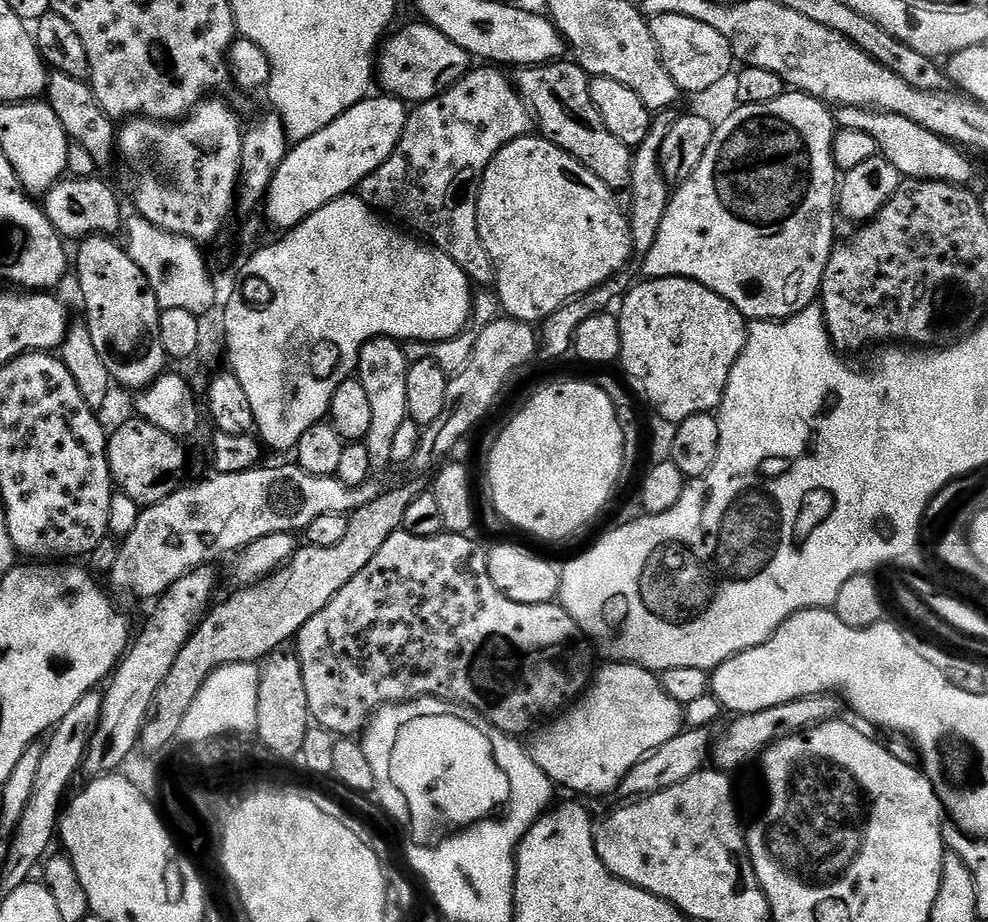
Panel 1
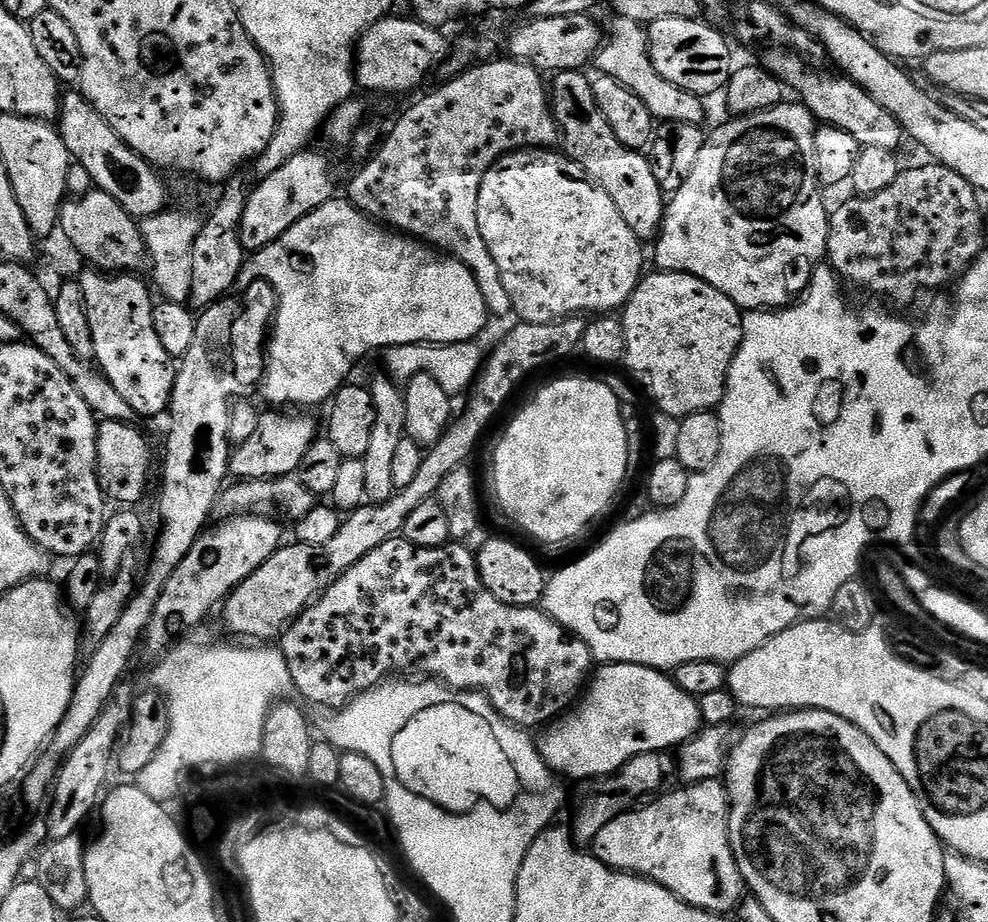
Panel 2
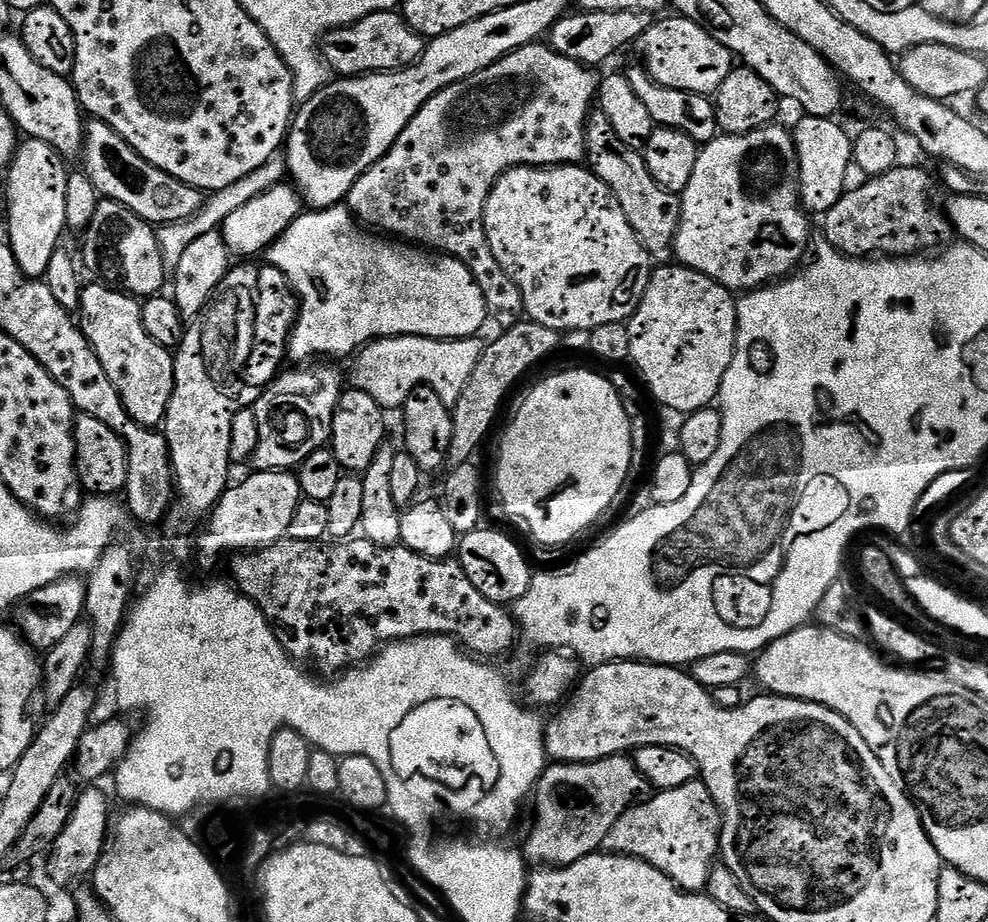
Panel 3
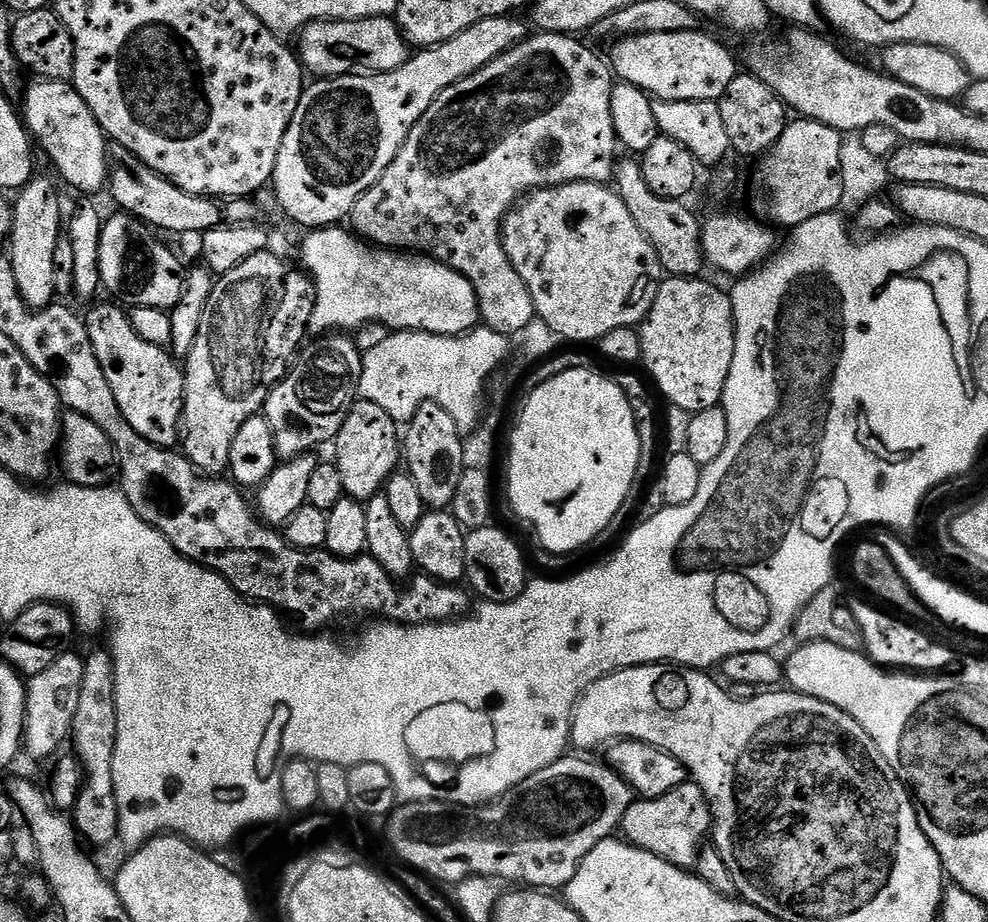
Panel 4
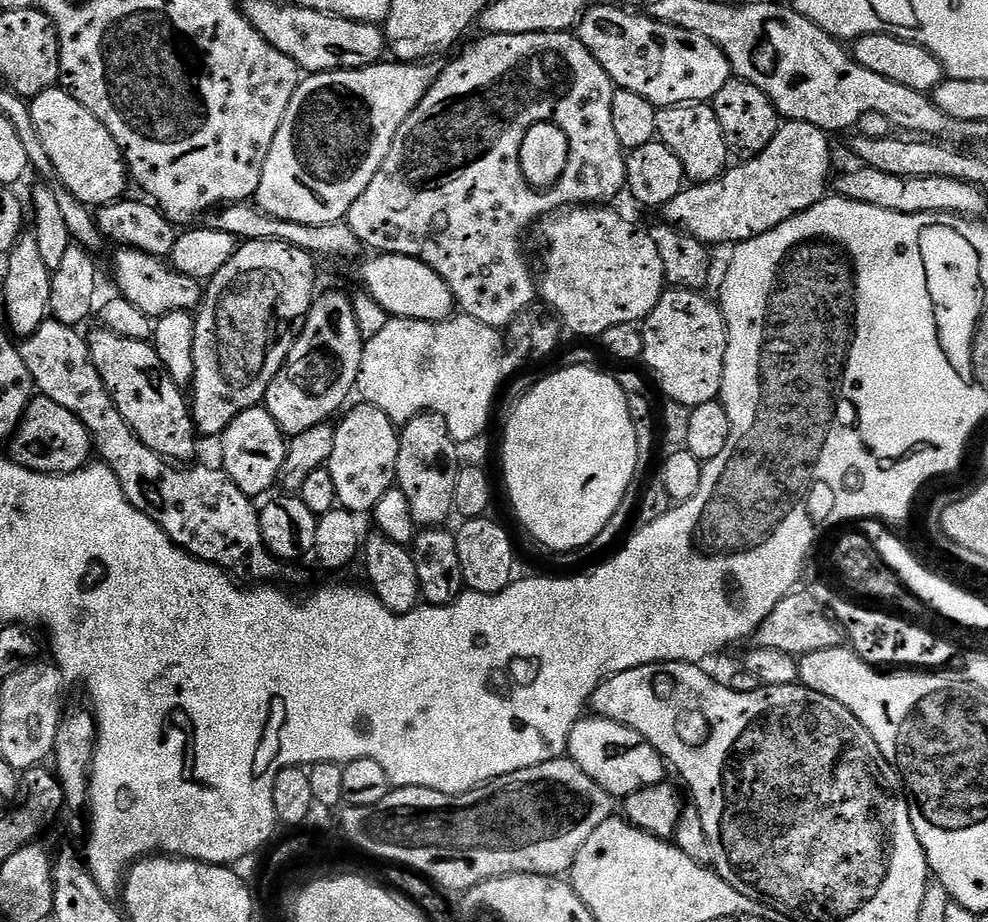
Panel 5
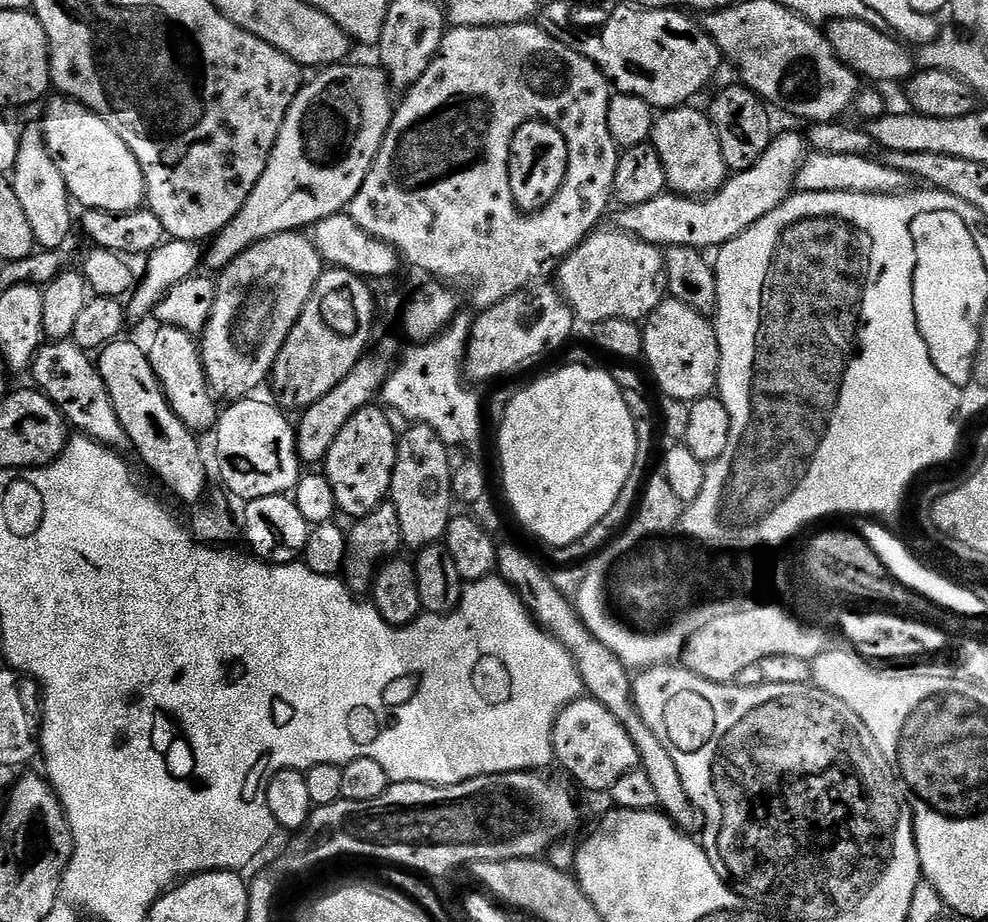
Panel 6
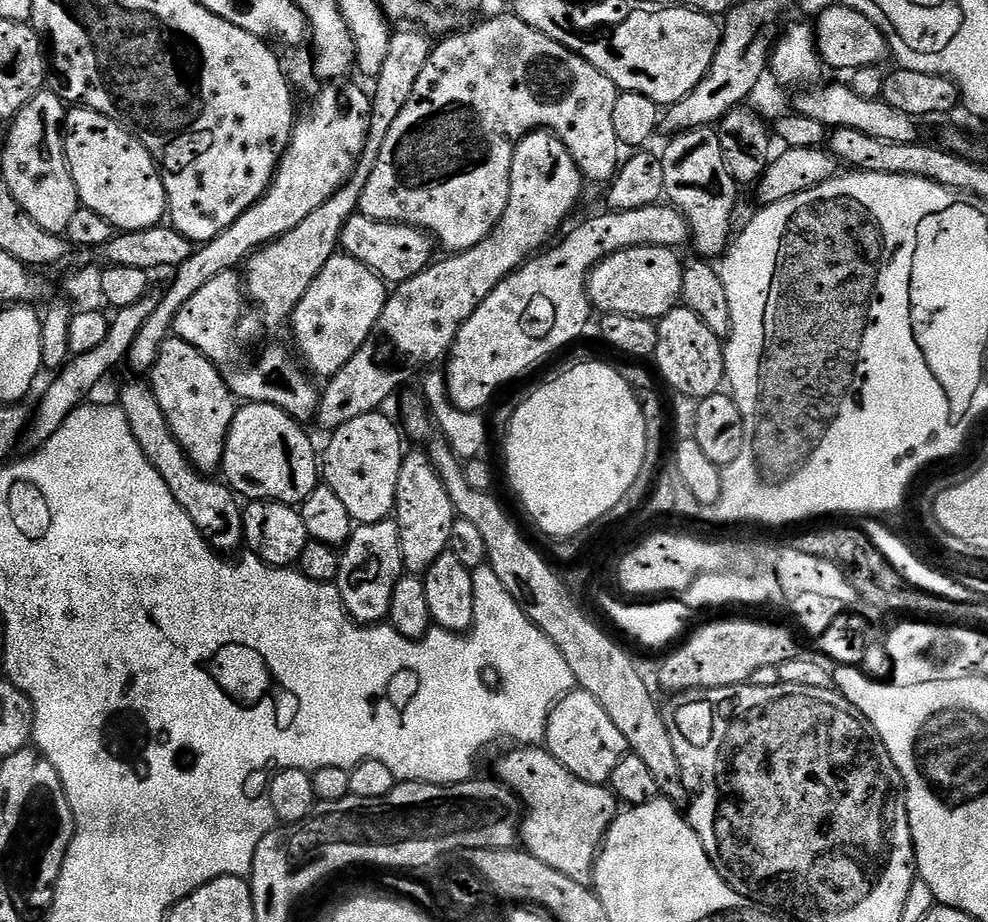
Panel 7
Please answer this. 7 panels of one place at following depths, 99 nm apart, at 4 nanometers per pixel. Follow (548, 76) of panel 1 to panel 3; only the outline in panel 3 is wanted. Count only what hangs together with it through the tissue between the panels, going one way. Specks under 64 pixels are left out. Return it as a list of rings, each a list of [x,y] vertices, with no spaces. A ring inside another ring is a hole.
[[[599,110],[589,112],[588,124],[584,129],[587,167],[602,182],[606,182],[606,186],[610,186],[614,198],[618,198],[618,206],[622,206],[622,214],[626,214],[626,222],[634,226],[634,234],[638,234],[642,246],[646,246],[646,254],[650,254],[652,261],[660,266],[673,263],[680,225],[680,196],[667,192],[658,186],[658,182],[654,182],[654,178],[650,178],[643,155],[618,139],[606,114]]]

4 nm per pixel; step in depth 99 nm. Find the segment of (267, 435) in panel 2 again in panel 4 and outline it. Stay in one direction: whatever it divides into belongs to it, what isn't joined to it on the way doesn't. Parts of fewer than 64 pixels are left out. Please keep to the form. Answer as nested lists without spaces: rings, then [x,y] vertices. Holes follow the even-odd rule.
[[[324,334],[319,337],[320,340],[317,344],[311,344],[311,342],[305,343],[303,347],[297,351],[288,372],[285,374],[283,380],[279,380],[277,384],[274,385],[271,392],[268,393],[268,397],[266,398],[266,402],[264,403],[262,409],[262,415],[264,420],[270,426],[270,430],[272,431],[273,442],[276,444],[276,455],[279,457],[281,461],[292,460],[295,456],[302,456],[308,453],[311,453],[312,448],[316,448],[319,444],[324,444],[327,442],[335,441],[335,438],[338,433],[340,433],[340,427],[342,426],[342,422],[344,421],[344,411],[349,407],[350,399],[348,400],[348,395],[353,395],[354,385],[357,383],[359,374],[360,374],[360,365],[362,363],[362,352],[361,349],[356,349],[356,344],[351,340],[351,335],[348,334]]]

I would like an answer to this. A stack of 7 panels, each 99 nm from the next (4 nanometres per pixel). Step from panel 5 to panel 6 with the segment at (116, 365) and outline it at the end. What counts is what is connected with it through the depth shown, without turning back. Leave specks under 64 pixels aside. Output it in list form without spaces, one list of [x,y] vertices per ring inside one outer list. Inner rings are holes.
[[[121,338],[100,349],[98,367],[102,382],[106,382],[110,402],[114,402],[118,422],[122,422],[122,430],[126,430],[128,435],[128,444],[136,447],[141,462],[182,503],[199,505],[208,492],[209,461],[208,464],[204,461],[204,452],[196,441],[199,440],[197,433],[186,427],[182,418],[178,418],[178,414],[174,414],[158,382],[158,374],[154,374],[154,366],[150,366],[147,351],[131,344],[128,338]]]

